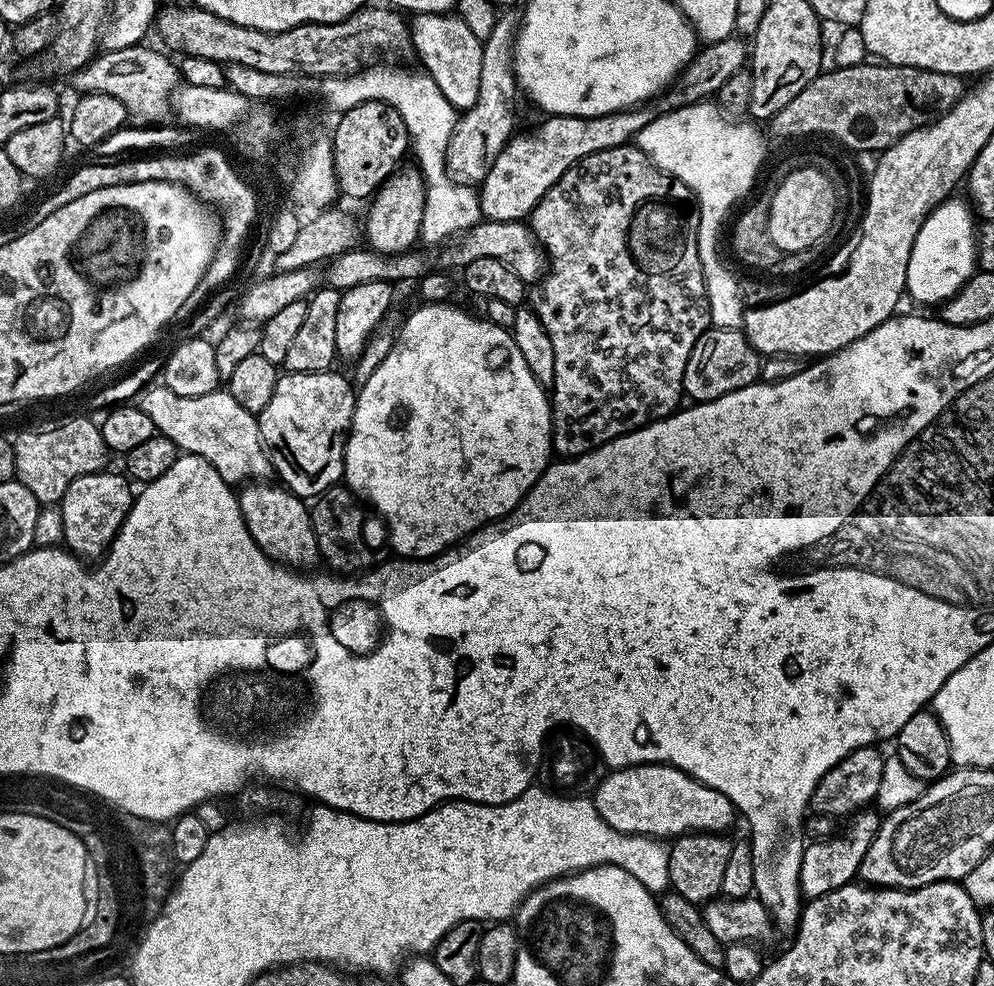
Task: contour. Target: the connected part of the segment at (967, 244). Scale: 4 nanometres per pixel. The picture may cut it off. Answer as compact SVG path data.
M956 198L945 200L924 219L918 238L914 238L914 250L910 250L910 266L906 270L906 292L920 304L943 304L977 271L978 224L972 221L973 209L964 204L959 204Z

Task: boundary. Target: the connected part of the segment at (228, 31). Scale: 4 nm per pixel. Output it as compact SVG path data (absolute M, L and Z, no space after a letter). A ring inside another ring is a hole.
M189 6L179 12L176 8L161 7L155 21L155 31L160 31L165 49L173 48L181 57L197 56L218 62L222 66L237 64L262 70L266 74L283 76L353 76L355 72L373 67L379 56L393 52L397 61L404 62L413 55L410 24L395 7L359 8L345 20L333 24L303 24L281 32L254 30L254 26L238 26L218 18L204 8Z

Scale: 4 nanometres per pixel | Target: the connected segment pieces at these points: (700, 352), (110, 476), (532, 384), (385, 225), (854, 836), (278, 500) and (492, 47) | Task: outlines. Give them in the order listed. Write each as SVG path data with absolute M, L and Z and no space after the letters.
M710 326L694 342L684 371L684 396L692 402L717 400L760 380L762 357L740 328Z
M105 470L74 478L58 505L64 531L63 543L73 556L78 556L85 562L96 562L103 557L118 534L126 514L132 509L133 485L123 475L120 477L112 471Z
M424 302L419 305L404 320L404 325L400 328L400 333L396 336L396 341L392 344L392 349L385 354L380 360L380 365L369 374L364 380L364 385L359 385L356 392L356 409L352 415L352 426L348 434L347 441L344 446L344 475L343 483L356 493L357 497L369 500L374 507L380 511L380 516L384 519L384 524L388 527L388 540L392 543L392 548L397 557L407 558L409 560L431 560L441 554L447 553L448 549L459 544L461 540L472 535L473 532L483 528L485 524L491 524L502 517L513 512L520 505L520 499L527 494L532 487L536 485L536 480L542 475L544 469L550 463L550 457L553 455L552 450L552 405L550 403L549 393L534 378L534 374L530 374L530 366L526 366L526 358L522 358L522 353L518 351L518 346L514 346L514 338L511 331L507 328L500 328L494 325L488 319L481 318L479 315L471 316L468 312L463 312L460 308L455 308L452 302Z
M397 167L384 183L376 189L371 197L372 205L368 208L368 221L363 221L362 232L374 252L391 254L406 252L413 247L412 243L420 240L420 226L424 213L424 178L420 169Z
M861 810L855 813L847 821L848 829L844 833L833 834L827 839L817 839L805 847L800 871L800 891L808 900L830 894L830 890L838 890L859 877L862 858L866 858L866 850L870 850L870 842L874 842L882 819L879 811L872 811Z
M248 482L239 489L240 513L246 522L246 530L250 538L263 550L271 560L293 570L308 570L312 563L320 560L318 542L314 538L314 526L309 505L301 497L296 496L283 486L275 488L272 482Z
M508 10L497 17L490 36L483 41L481 77L474 106L457 119L454 134L447 143L445 170L451 180L477 185L484 180L494 158L511 140L514 129L514 100L518 97L516 75L512 68L513 46L519 31L521 13Z

